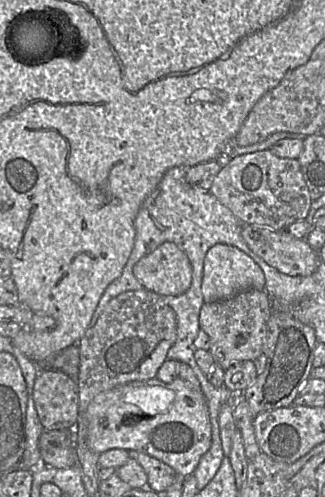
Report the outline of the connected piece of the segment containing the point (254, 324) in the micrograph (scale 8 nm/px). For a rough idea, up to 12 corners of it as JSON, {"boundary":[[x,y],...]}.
{"boundary":[[265,290],[204,303],[199,325],[225,371],[260,357]]}

